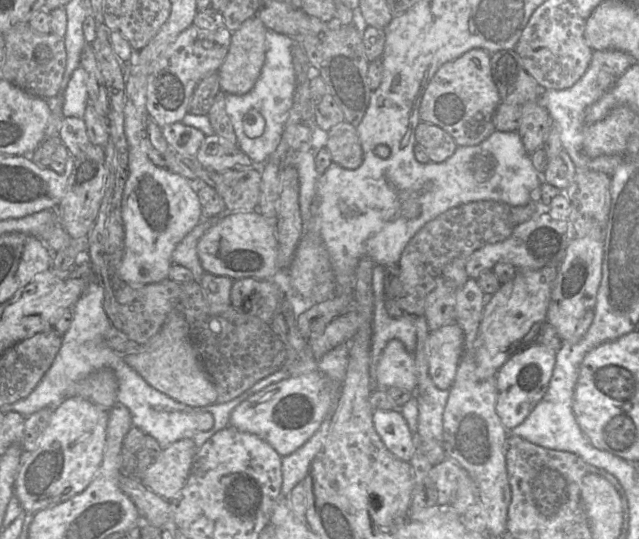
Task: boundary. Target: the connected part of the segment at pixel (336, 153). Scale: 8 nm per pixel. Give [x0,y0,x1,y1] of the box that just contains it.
[325,122,363,169]

